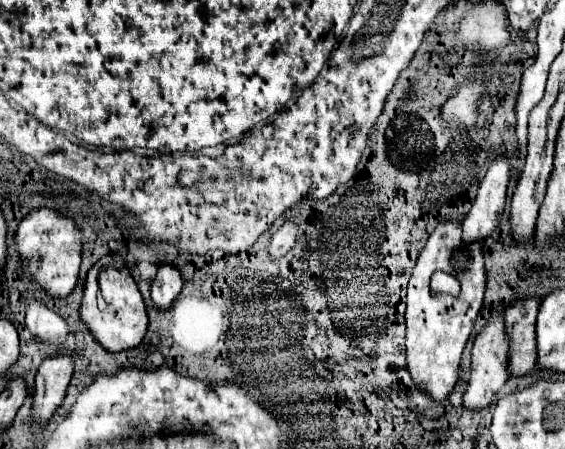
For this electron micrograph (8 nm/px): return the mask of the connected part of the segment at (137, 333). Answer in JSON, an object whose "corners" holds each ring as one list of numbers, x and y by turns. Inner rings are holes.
{"corners":[[120,256,102,258,98,264,92,266,92,270,86,276,84,296,78,312,88,332,108,352,136,348,142,342,148,328,148,316,142,294]]}

